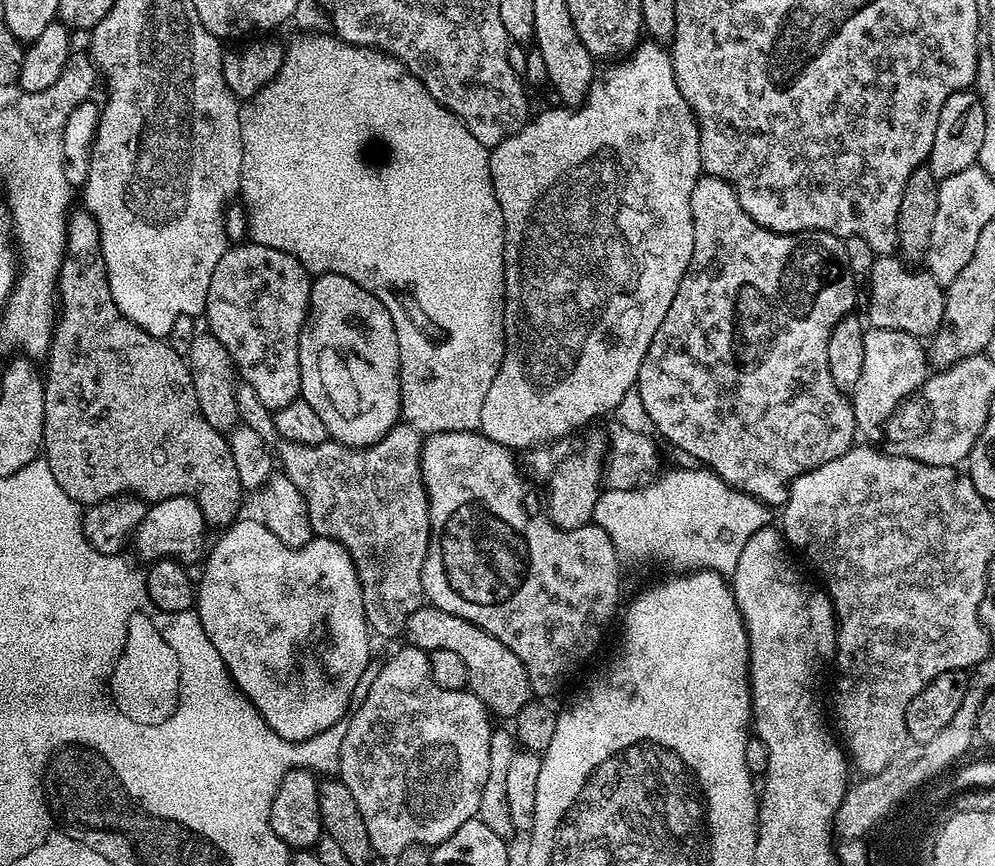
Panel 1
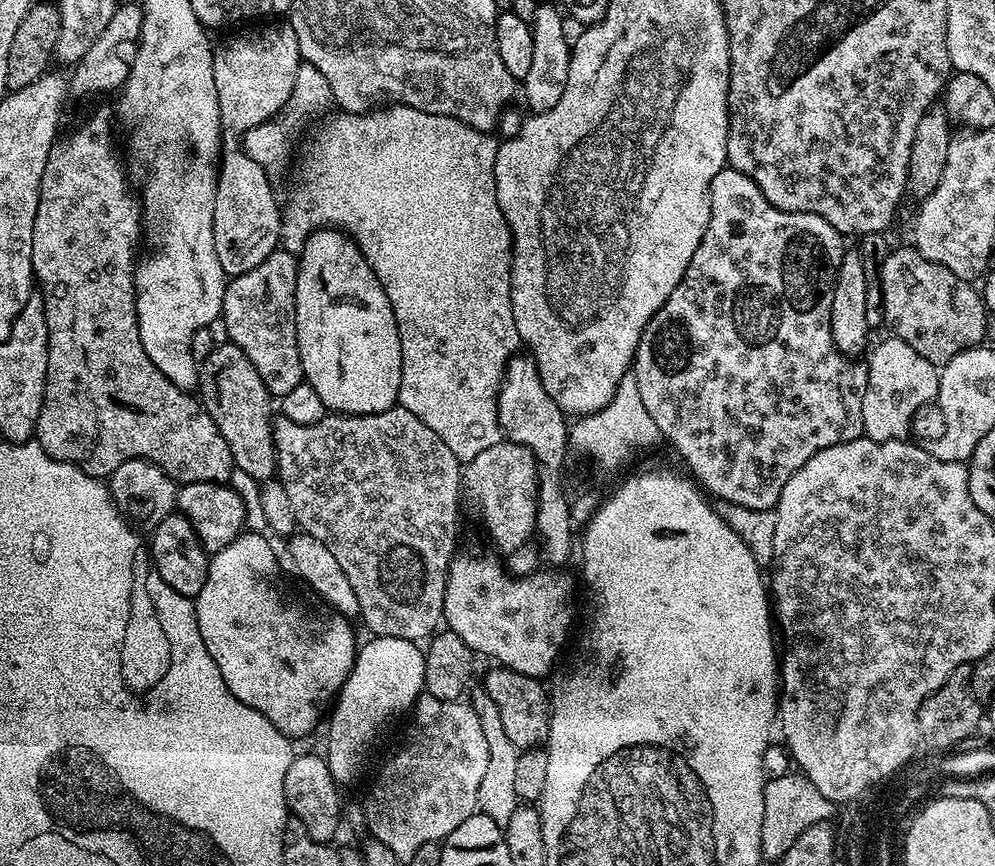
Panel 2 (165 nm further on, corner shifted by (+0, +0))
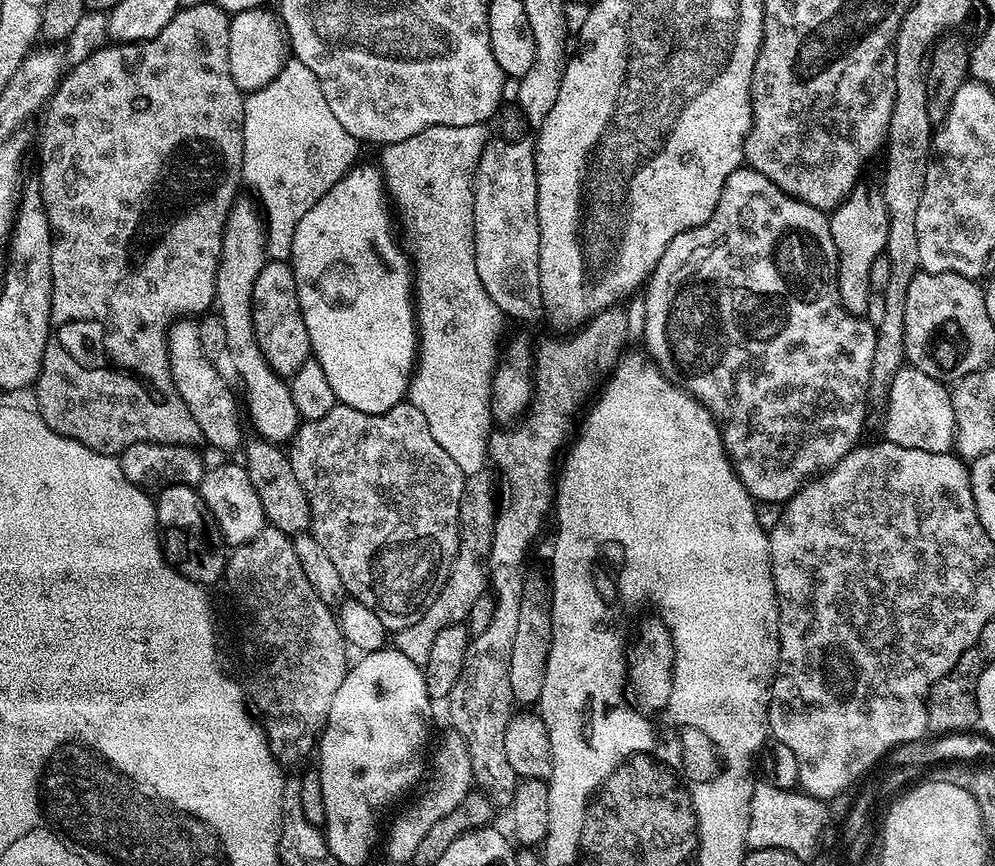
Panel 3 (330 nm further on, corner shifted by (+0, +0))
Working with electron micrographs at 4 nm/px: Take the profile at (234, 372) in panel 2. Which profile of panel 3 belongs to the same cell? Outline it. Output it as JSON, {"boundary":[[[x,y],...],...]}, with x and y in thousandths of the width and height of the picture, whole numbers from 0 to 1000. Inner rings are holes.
{"boundary":[[[256,506],[244,518],[243,535],[251,547],[251,557],[255,557],[255,566],[259,570],[259,580],[263,580],[265,599],[272,609],[290,617],[306,617],[314,604],[312,580],[304,566],[299,552],[295,552],[295,543],[289,532],[288,521],[282,514],[272,513],[264,506]]]}

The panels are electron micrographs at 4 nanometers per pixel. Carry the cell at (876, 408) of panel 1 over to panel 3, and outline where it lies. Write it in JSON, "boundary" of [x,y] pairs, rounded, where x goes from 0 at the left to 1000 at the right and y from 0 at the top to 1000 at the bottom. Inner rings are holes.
{"boundary":[[[908,423],[896,433],[890,449],[892,463],[888,467],[888,503],[893,513],[911,515],[919,520],[935,520],[935,524],[957,522],[961,512],[961,468],[954,445],[947,439],[935,436],[935,432],[927,432],[927,427],[916,423]]]}

